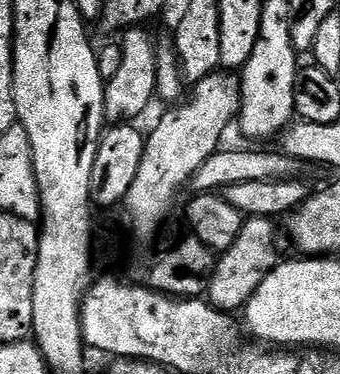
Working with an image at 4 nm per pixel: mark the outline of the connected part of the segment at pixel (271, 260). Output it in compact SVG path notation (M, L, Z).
M250 217L242 220L241 230L231 247L218 256L217 265L209 280L207 300L214 309L241 311L259 291L259 283L267 279L269 272L279 263L277 257L277 225L271 217Z

